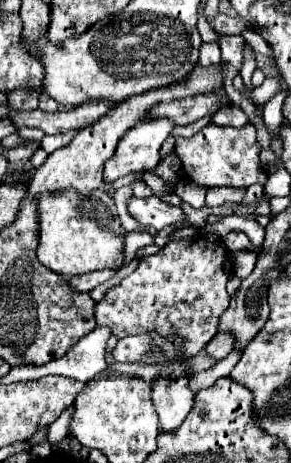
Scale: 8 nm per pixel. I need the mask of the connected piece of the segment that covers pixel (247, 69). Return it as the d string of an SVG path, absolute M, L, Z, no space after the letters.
M245 43L244 46L244 61L241 67L239 74L241 75L243 83L247 88L253 88L251 78L256 69L256 61L255 54L248 43Z

